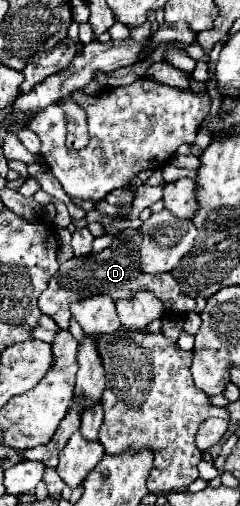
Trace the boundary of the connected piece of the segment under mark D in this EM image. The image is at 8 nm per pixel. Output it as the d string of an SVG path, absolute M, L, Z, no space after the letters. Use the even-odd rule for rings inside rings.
M123 242L117 250L113 248L105 248L99 254L89 254L89 256L79 256L79 258L71 258L67 262L61 264L61 268L55 272L55 276L51 278L47 290L43 290L43 294L39 296L39 308L43 314L51 316L59 328L69 328L69 304L89 298L89 296L97 296L97 294L109 294L115 302L117 300L125 300L135 296L139 290L149 290L155 296L159 296L159 300L165 306L165 314L173 314L183 318L187 312L195 310L195 300L191 296L187 296L185 292L181 292L179 282L173 278L171 272L165 274L145 274L139 270L139 252L137 248L131 246L131 242Z

